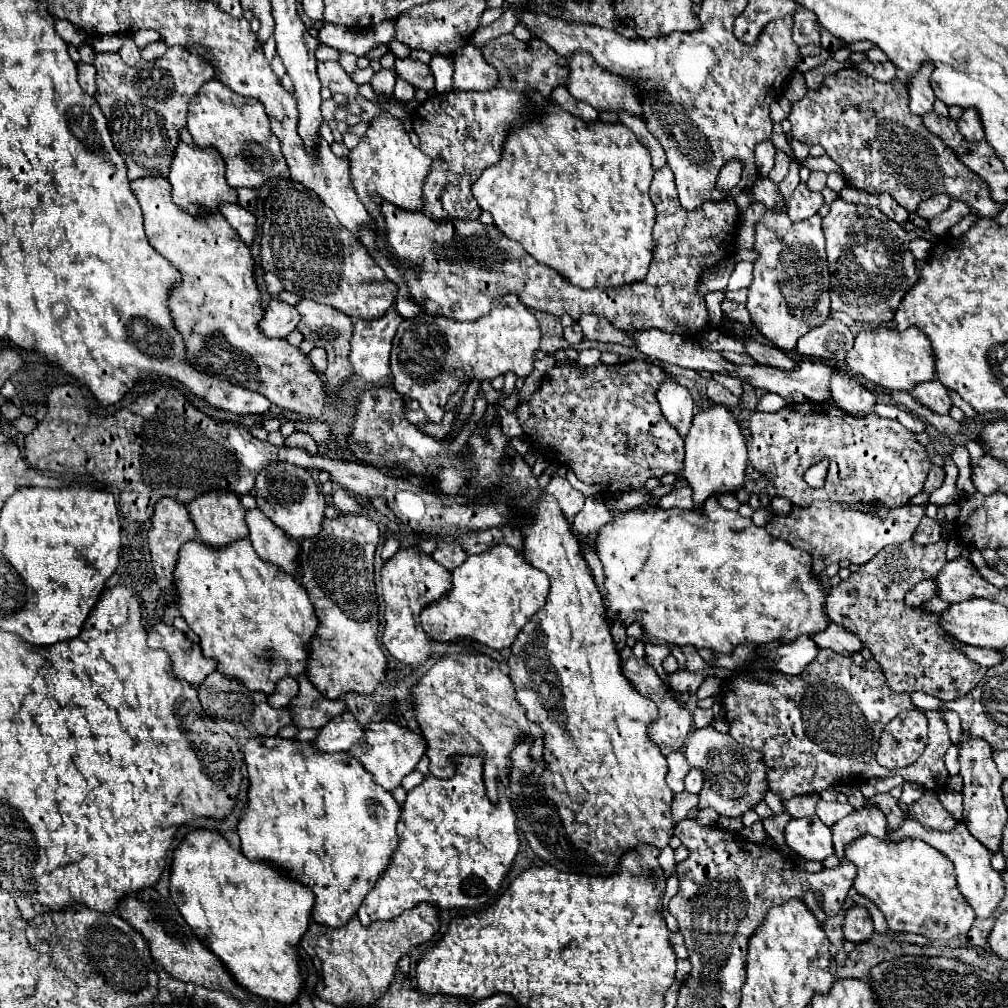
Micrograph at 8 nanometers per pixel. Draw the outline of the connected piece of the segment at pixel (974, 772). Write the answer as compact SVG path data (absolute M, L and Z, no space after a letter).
M961 732L961 740L957 744L959 748L959 762L961 762L961 776L963 776L963 820L967 822L969 832L979 838L991 852L999 852L1001 846L1001 830L1007 822L1007 808L1003 804L1003 794L1001 794L1001 782L1003 776L999 774L995 762L993 762L993 752L987 742L981 738L967 738L967 732Z

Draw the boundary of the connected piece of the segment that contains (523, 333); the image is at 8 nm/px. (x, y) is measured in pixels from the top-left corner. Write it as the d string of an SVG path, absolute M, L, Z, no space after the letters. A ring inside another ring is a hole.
M519 296L501 298L503 306L475 322L455 322L443 316L417 316L403 320L393 338L391 374L399 394L421 404L431 422L441 422L449 396L459 388L465 376L469 380L493 380L505 372L529 376L533 372L533 352L539 348L539 322L531 310L519 302ZM441 360L441 366L439 366Z

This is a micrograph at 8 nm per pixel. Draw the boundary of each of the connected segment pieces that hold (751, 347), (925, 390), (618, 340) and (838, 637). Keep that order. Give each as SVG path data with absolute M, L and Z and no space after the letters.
M751 338L751 342L745 342L745 348L747 348L747 354L751 354L759 364L775 366L781 370L795 368L795 362L781 350L775 350L775 346L771 346L771 344L761 344Z
M939 380L931 382L919 382L915 390L907 390L919 404L927 404L929 410L935 410L935 414L947 414L951 404L951 398L947 394L947 388Z
M583 314L577 322L579 322L579 326L583 328L585 338L589 338L589 340L595 340L595 342L613 342L613 344L625 344L625 346L635 346L635 342L629 338L627 332L613 328L611 322L607 322L607 318L603 318L603 316Z
M833 622L827 626L827 630L823 630L819 634L811 634L811 638L815 640L817 646L831 648L831 650L847 654L847 656L861 650L861 640L855 634L851 634L849 630L843 630L843 626L835 626Z

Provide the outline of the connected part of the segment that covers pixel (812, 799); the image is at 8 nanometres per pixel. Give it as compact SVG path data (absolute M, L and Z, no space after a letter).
M805 794L805 796L795 796L783 802L785 812L789 812L793 818L807 818L815 814L815 806L819 802L819 794Z

